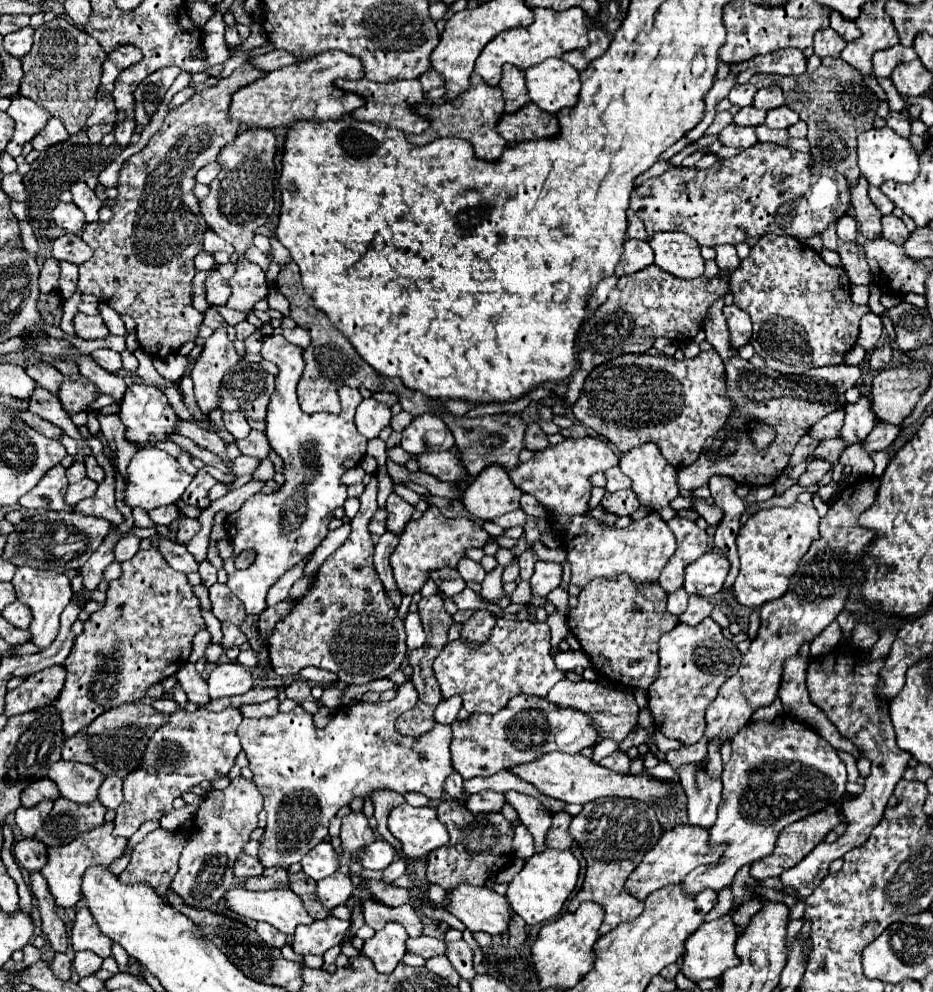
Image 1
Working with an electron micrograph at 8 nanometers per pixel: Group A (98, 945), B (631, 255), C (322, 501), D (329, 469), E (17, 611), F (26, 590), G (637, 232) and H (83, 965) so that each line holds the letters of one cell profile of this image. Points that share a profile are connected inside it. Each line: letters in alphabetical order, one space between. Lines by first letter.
A
B
C D
E
F
G
H

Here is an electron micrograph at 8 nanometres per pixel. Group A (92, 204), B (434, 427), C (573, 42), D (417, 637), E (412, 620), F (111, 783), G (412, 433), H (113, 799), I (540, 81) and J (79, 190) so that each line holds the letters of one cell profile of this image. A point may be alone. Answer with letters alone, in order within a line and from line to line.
A J
B G
C
D E
F H
I

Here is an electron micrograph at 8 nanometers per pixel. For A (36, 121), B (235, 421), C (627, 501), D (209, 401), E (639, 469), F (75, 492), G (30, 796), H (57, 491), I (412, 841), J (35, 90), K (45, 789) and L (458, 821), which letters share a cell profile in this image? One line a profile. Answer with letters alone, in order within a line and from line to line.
A
B
C
D
E
F
G K
H
I
J
L

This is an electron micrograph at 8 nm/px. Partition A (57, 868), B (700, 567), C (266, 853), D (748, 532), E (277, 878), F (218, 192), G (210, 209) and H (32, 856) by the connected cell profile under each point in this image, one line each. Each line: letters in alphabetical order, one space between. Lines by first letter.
A
B
C
D
E
F G
H

